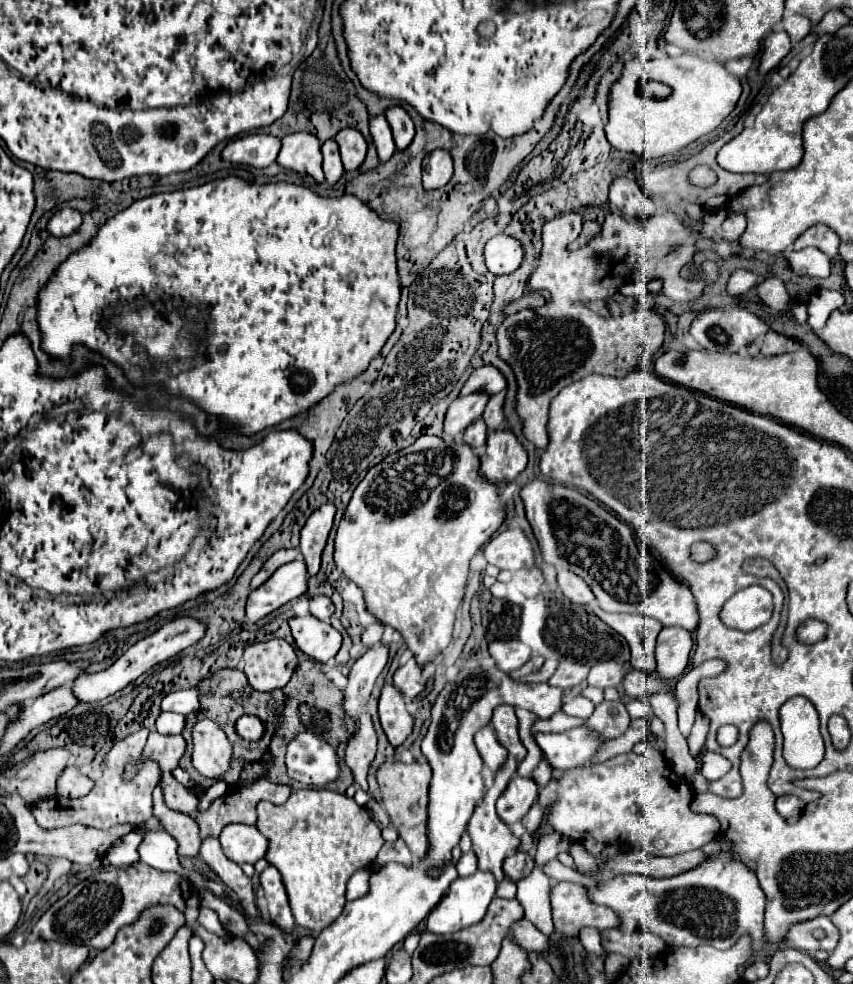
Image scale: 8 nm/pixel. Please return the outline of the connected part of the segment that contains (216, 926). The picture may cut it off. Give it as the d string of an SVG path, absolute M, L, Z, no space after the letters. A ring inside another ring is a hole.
M200 907L199 923L201 923L201 925L203 925L207 930L221 937L231 937L229 931L222 927L217 913L206 907Z

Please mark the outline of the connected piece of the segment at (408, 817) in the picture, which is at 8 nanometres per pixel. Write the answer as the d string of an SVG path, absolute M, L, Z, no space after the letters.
M391 761L391 763L383 763L377 769L375 777L379 783L383 807L387 809L387 813L391 817L391 825L397 829L399 837L407 843L409 851L417 859L421 859L427 849L425 821L427 821L427 791L429 791L429 777L431 777L429 765L419 763L419 761L415 761L411 765L405 765L401 761Z

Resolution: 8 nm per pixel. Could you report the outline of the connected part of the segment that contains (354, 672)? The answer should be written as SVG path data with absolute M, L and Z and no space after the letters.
M383 643L367 649L351 667L349 671L349 685L345 689L345 699L343 699L343 709L345 713L359 721L359 711L365 707L367 699L371 697L371 689L385 669L389 659L389 651Z

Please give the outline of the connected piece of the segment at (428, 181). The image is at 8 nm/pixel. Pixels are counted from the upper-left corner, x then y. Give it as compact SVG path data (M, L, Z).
M435 149L423 159L423 187L439 189L453 177L453 159L445 149Z

